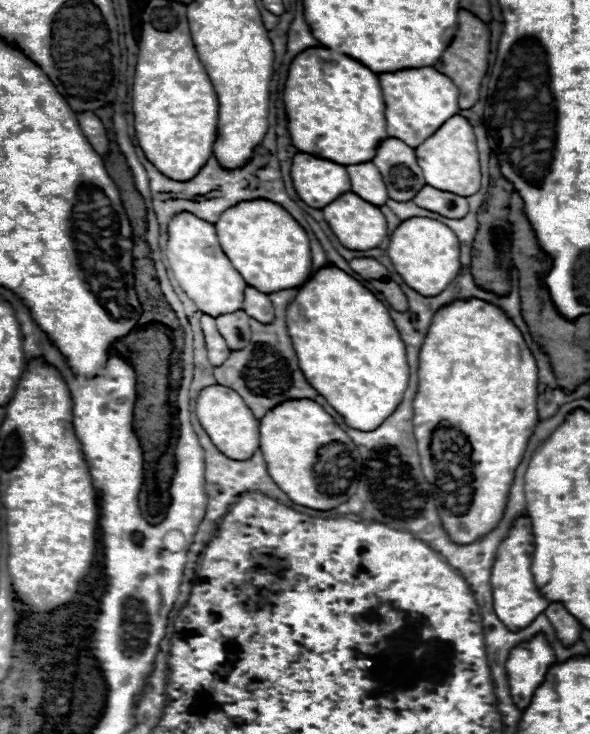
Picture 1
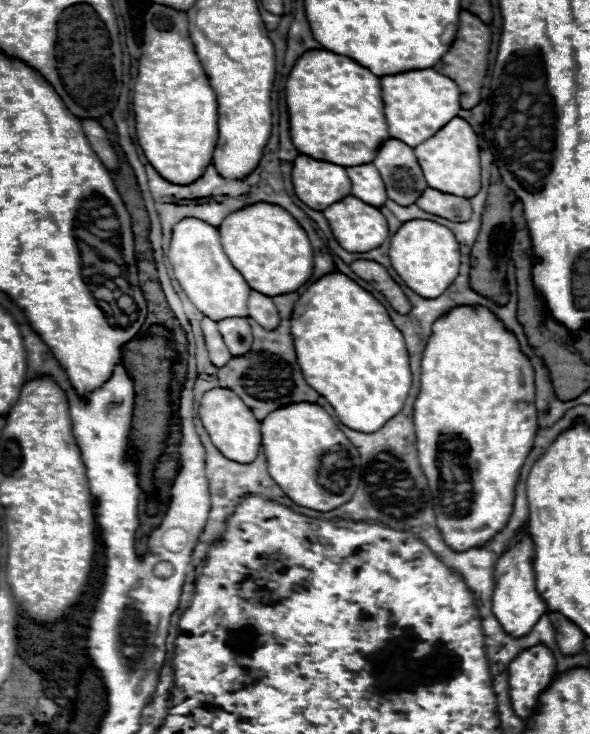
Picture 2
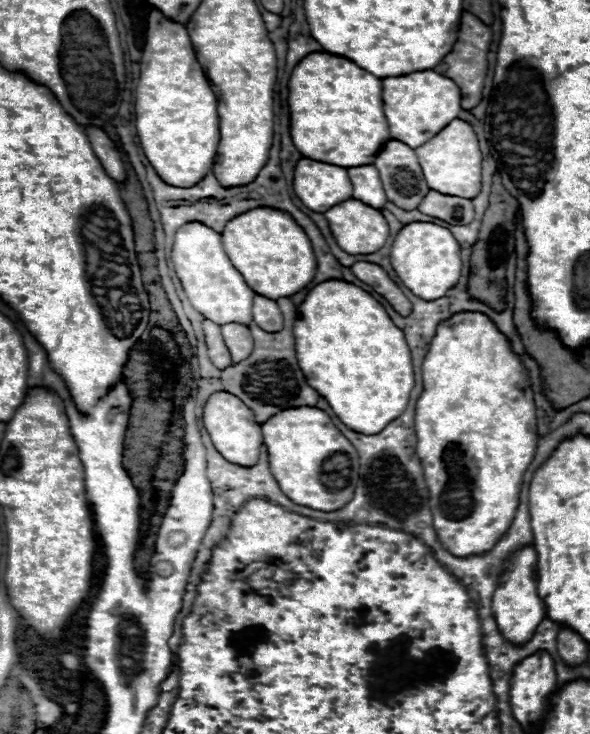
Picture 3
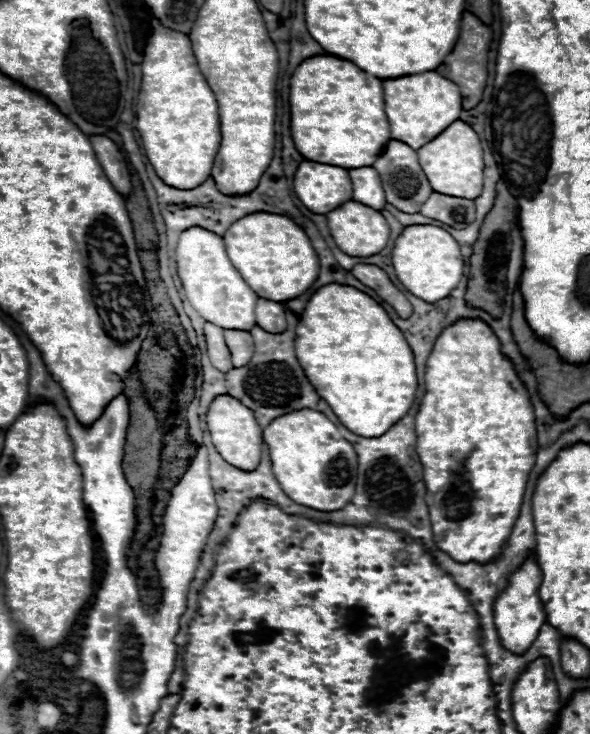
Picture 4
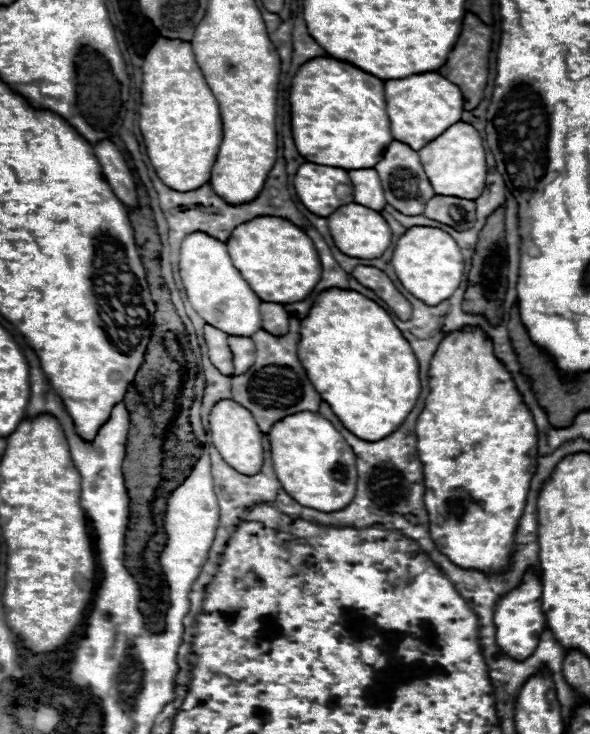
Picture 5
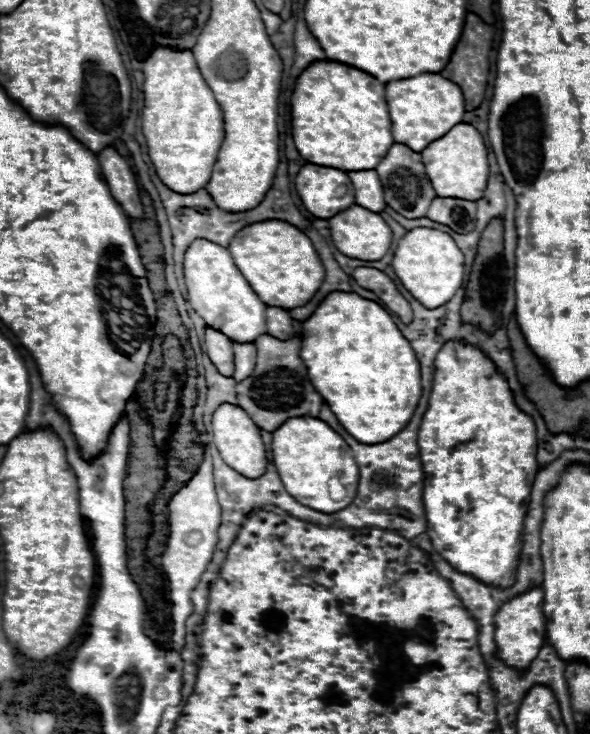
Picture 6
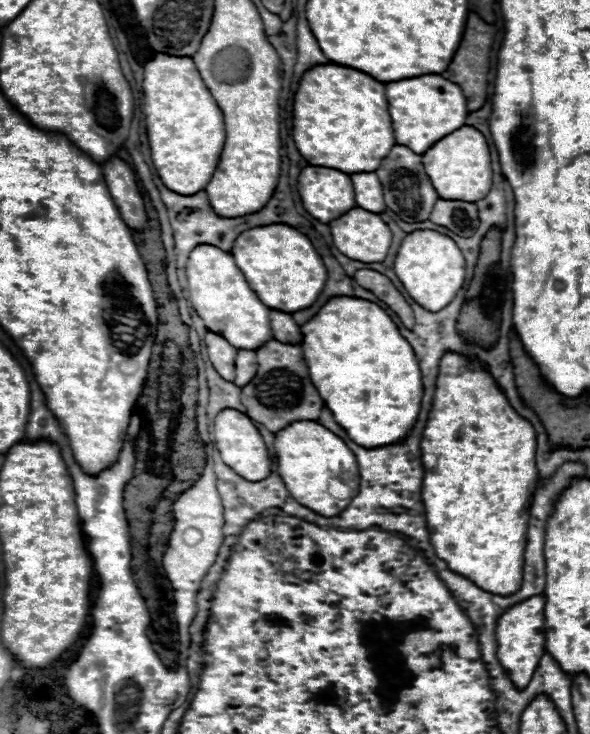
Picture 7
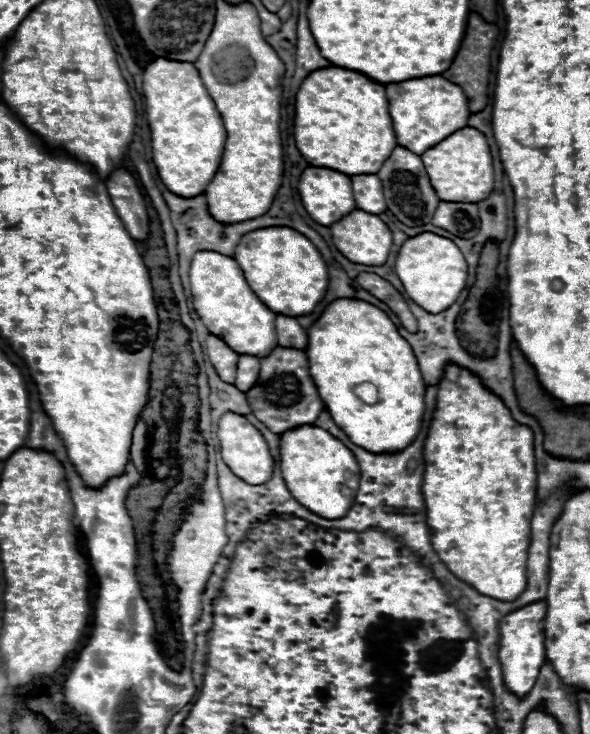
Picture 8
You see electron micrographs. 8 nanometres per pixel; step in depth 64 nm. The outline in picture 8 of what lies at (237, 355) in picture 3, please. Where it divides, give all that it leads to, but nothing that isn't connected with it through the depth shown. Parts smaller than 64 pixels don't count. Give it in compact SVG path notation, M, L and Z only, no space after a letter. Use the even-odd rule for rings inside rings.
M240 354L238 356L238 370L236 370L236 382L234 382L234 386L238 390L246 392L258 380L258 372L260 372L258 358L250 356L250 354Z

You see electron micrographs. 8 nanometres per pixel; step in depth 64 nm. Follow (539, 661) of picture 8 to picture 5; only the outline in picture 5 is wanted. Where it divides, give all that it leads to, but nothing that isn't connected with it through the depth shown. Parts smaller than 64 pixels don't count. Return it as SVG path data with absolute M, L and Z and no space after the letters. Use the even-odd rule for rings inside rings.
M526 570L526 574L522 576L522 584L504 594L504 598L500 598L494 606L496 642L500 644L502 652L508 652L508 656L512 656L514 660L526 660L530 652L534 652L540 634L546 628L546 616L542 612L540 596L542 596L540 578L534 574L534 570Z

